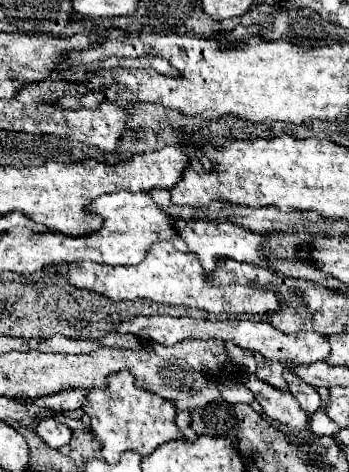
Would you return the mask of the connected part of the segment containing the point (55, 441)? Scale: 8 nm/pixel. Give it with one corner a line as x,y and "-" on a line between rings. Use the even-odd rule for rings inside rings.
52,418
42,420
36,424
36,434
50,446
50,448
60,448
66,446
72,438
72,430
66,424
60,424

